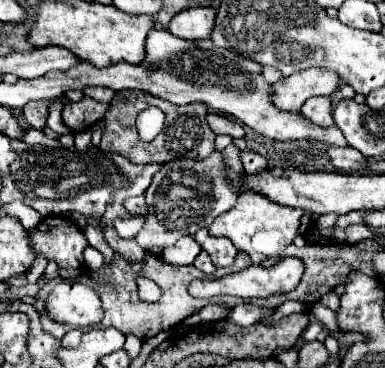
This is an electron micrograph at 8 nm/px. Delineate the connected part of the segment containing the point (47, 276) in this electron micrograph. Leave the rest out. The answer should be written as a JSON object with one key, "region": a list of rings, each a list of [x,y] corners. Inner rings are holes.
{"region":[[[48,263],[48,267],[46,267],[44,275],[38,279],[40,289],[42,289],[48,281],[52,281],[52,279],[56,279],[56,277],[60,277],[60,267],[58,267],[58,263]]]}

